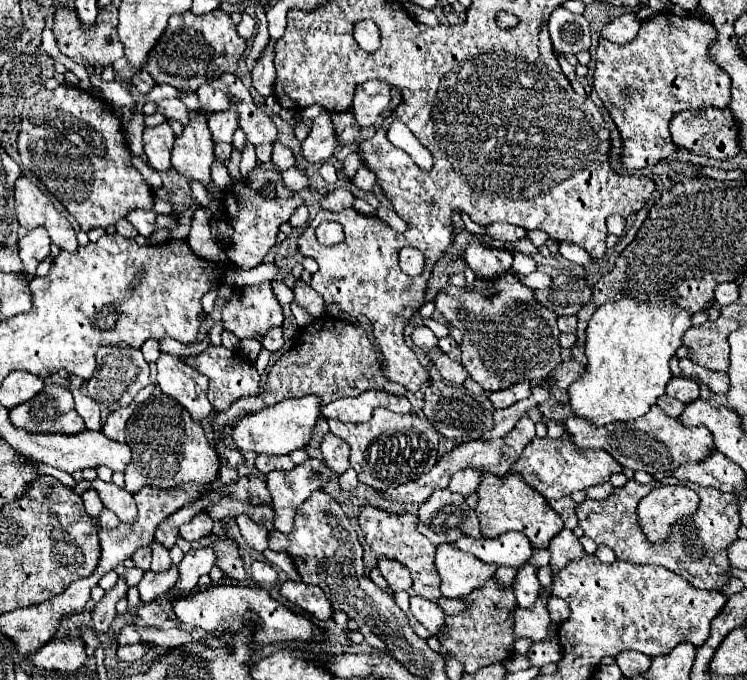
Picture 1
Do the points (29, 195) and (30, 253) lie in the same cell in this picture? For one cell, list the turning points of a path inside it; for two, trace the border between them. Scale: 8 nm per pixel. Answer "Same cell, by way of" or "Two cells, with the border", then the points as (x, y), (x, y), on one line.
Two cells, with the border (29, 231), (34, 230), (38, 227), (43, 227), (49, 233), (52, 244)

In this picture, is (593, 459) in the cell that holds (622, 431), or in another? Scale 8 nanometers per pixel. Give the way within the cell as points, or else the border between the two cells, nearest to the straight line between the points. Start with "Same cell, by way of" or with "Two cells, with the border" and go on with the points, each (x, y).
Two cells, with the border (569, 438), (578, 447), (601, 449), (608, 452), (624, 467)

